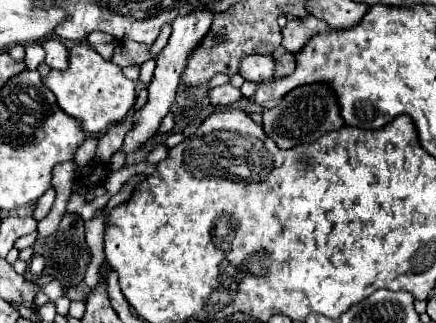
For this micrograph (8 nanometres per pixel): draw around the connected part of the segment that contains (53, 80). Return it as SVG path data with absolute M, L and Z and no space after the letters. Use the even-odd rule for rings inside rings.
M81 43L81 45L73 45L69 49L69 65L65 71L59 71L59 69L51 69L49 75L43 79L43 85L47 85L47 89L51 89L59 101L59 107L71 115L73 119L81 121L81 127L87 131L87 133L99 133L99 131L105 131L109 129L111 125L119 123L127 111L133 109L135 105L135 85L133 81L129 81L123 73L121 73L121 67L113 65L111 61L105 61L95 49L91 49L89 45Z

